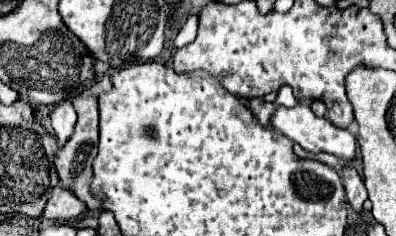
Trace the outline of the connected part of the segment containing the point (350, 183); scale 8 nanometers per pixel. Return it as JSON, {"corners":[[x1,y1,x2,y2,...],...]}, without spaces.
{"corners":[[297,144,293,146,293,150,295,150,295,154,301,156,301,158,313,158,313,160,319,160,319,162,331,166,331,168,341,176,341,180,343,180,343,186,345,186,345,194,347,194,349,206,353,208,353,212,357,212,357,214,361,212,363,202,367,200,367,190,365,190,363,180,361,180,361,176,357,174,355,168,343,166,343,164,339,162,339,158,333,156,333,154,309,154,307,150,303,150,303,148,297,146]]}

